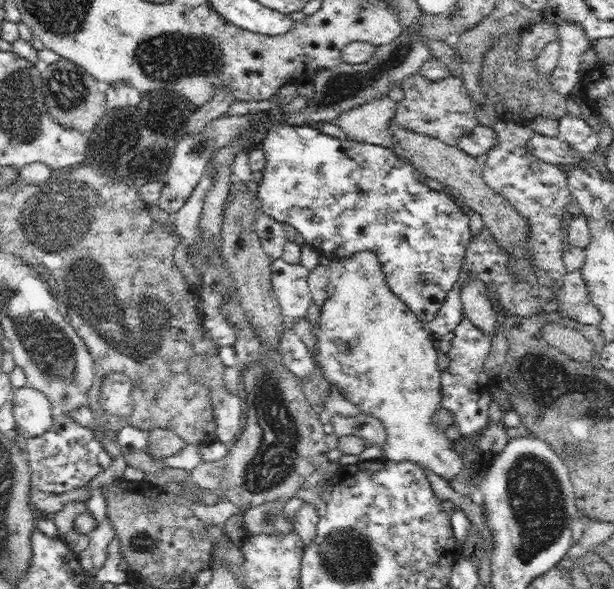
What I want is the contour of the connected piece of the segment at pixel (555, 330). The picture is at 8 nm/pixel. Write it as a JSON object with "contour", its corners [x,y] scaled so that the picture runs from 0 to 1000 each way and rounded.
{"contour":[[[917,547],[889,548],[881,572],[899,587],[919,596],[932,611],[954,615],[969,594],[964,579],[954,576],[945,560],[919,553]]]}

